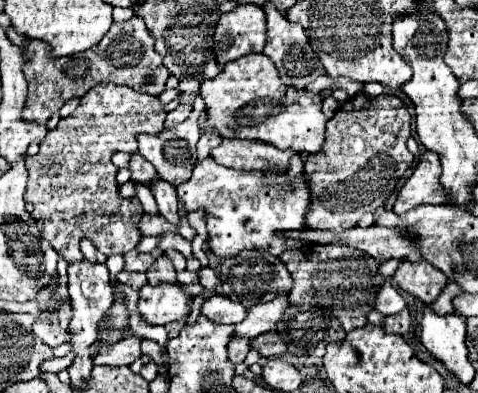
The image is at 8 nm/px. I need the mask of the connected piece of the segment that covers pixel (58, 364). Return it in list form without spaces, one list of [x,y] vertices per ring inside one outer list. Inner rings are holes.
[[[71,351],[66,357],[53,357],[41,364],[41,371],[57,374],[59,371],[67,369],[72,364],[74,358],[74,351]]]

